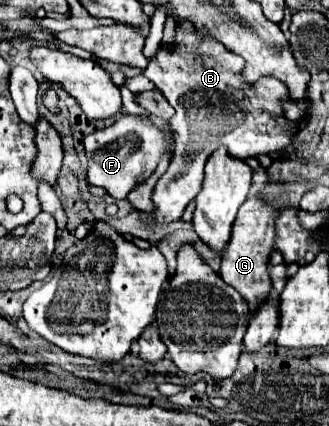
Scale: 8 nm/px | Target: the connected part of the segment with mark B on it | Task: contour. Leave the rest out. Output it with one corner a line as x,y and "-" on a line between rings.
189,22
175,26
175,40
175,52
159,50
157,58
141,70
175,108
175,116
169,120
175,146
173,160
151,194
151,220
155,224
181,220
185,208
201,190
205,162
213,150
225,146
233,158
249,158
273,150
281,152
289,148
299,134
299,124
287,122
281,112
281,104
287,100
287,86
283,82
277,78
261,78
257,84
247,86
241,78
245,60
225,50
219,42
199,36

